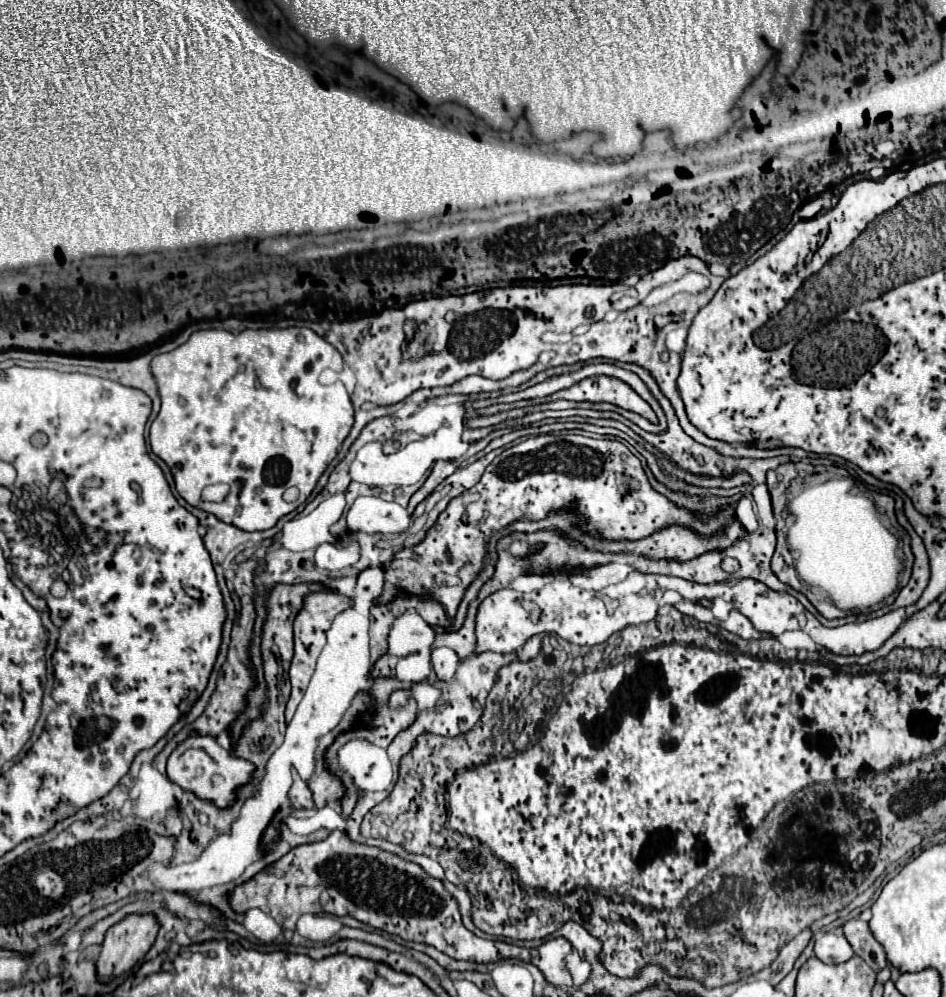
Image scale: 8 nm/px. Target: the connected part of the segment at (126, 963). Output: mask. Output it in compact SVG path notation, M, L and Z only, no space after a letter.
M131 913L127 915L125 919L121 919L119 923L115 923L107 935L105 935L105 941L101 945L101 955L97 959L97 973L99 973L99 979L101 981L109 981L111 977L117 977L125 971L129 971L135 963L139 963L145 953L151 949L151 945L155 943L155 937L157 937L157 931L159 931L159 921L153 913Z

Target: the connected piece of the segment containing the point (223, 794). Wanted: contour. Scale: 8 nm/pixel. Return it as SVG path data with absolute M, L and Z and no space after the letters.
M191 735L187 741L183 741L167 761L167 777L175 785L179 785L183 791L197 795L199 799L211 801L219 809L227 809L237 801L237 789L253 781L255 769L257 767L251 761L241 759L231 751L225 751L215 741L215 737L199 737L199 735Z

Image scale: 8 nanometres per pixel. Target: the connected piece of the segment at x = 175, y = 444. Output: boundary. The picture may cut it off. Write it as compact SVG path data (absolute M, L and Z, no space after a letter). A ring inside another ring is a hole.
M209 329L209 331L193 333L187 343L183 343L177 349L173 349L171 353L157 355L151 361L151 371L153 371L155 379L157 379L157 387L159 387L159 393L161 393L161 411L159 411L157 419L151 423L149 443L151 443L153 453L157 457L161 457L169 465L169 469L173 473L173 479L175 479L177 493L189 505L199 507L199 509L203 509L207 513L213 513L221 521L225 521L229 525L235 525L235 527L239 527L243 531L271 529L271 527L275 527L275 523L281 517L289 515L301 503L305 503L307 497L311 495L317 479L323 475L323 471L327 469L327 465L337 457L337 451L339 451L341 443L345 441L345 437L349 435L349 431L353 427L353 405L351 405L351 397L349 397L345 385L339 383L339 381L337 383L331 383L331 385L319 383L319 375L325 369L331 369L335 373L341 373L343 371L343 359L341 359L339 351L331 343L327 343L323 337L319 337L311 329L259 329L259 331L245 329L245 331L237 333L237 335L233 335L229 331L223 331L223 329ZM209 481L227 481L229 487L231 487L231 495L223 503L203 503L201 501L201 491L203 491L203 487L209 485ZM289 487L297 487L299 493L301 493L295 503L287 503L283 499L283 493Z

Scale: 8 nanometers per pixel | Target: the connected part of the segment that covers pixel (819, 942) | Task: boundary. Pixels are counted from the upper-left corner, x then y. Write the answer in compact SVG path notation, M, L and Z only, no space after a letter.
M841 931L837 933L821 933L815 939L815 955L823 961L823 963L843 963L849 961L855 951L849 945L849 941L845 939L845 935Z

